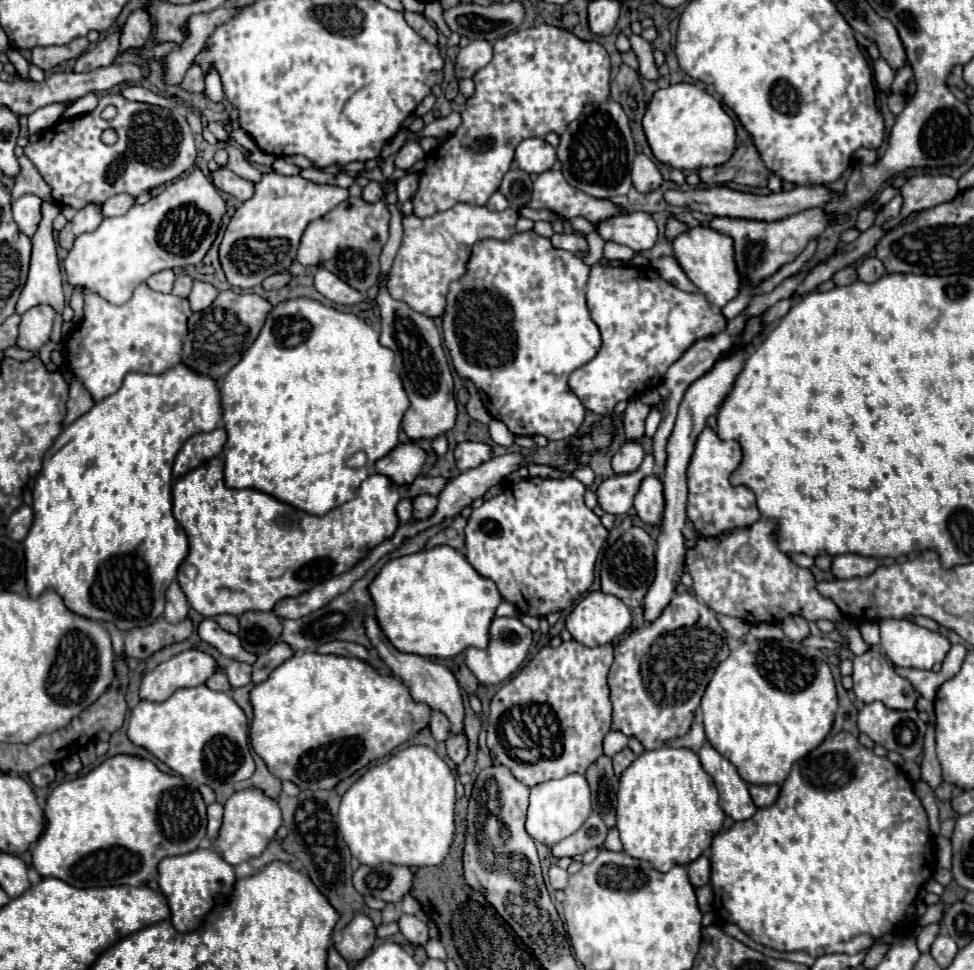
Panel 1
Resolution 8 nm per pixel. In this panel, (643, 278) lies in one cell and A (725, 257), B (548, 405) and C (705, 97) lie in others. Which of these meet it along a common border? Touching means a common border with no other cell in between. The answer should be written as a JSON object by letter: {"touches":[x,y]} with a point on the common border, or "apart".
{"A":{"touches":[707,300]},"B":{"touches":[595,354]},"C":"apart"}

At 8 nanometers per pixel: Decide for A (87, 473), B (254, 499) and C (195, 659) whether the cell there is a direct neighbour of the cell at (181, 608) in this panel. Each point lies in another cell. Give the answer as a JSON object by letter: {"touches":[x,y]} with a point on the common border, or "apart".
{"A":{"touches":[164,596]},"B":{"touches":[183,593]},"C":"apart"}

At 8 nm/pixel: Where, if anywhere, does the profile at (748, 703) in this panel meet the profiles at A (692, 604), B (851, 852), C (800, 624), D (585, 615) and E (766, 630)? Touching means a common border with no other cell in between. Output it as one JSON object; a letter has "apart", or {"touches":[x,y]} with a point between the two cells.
{"A":{"touches":[714,671]},"B":{"touches":[801,758]},"C":{"touches":[792,639]},"D":"apart","E":{"touches":[768,639]}}

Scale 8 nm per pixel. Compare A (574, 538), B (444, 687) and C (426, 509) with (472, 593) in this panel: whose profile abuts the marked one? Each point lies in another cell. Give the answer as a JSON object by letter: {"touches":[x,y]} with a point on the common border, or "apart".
{"A":{"touches":[483,575]},"B":{"touches":[395,646]},"C":"apart"}

